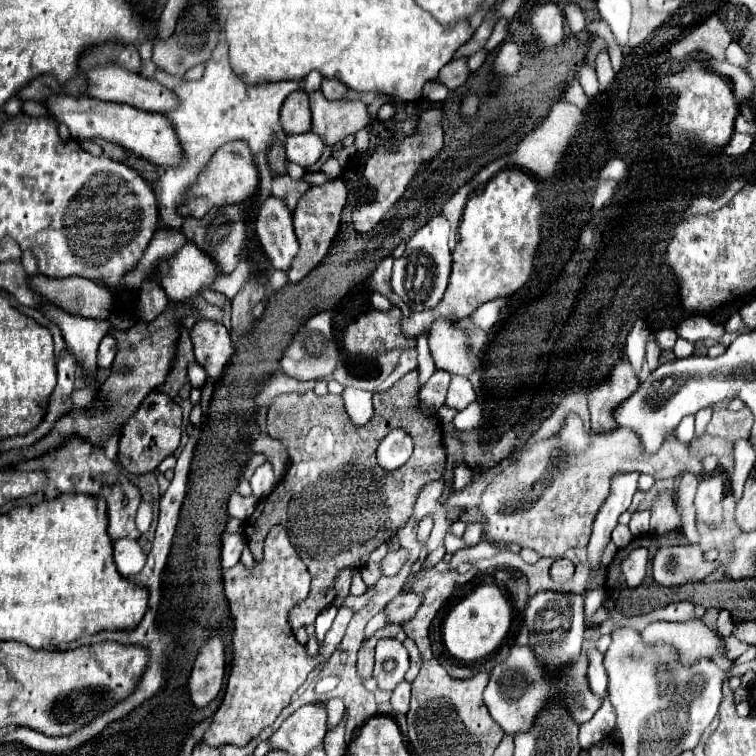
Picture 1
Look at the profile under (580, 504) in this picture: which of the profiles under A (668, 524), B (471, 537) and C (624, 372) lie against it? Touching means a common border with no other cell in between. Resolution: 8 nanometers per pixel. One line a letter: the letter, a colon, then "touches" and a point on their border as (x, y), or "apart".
A: touches (660, 494)
B: touches (482, 530)
C: touches (602, 433)

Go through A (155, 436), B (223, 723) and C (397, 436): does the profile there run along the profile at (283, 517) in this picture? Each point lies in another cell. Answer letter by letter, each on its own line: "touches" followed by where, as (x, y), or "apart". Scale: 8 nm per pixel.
A: apart
B: touches (291, 610)
C: touches (383, 438)

